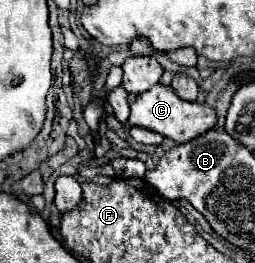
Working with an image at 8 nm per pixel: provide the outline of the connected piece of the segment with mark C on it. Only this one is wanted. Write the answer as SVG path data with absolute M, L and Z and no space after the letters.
M154 85L146 93L128 95L128 101L130 101L130 109L132 109L130 119L128 119L130 125L146 127L176 143L188 143L190 139L204 135L206 131L210 131L216 125L216 111L210 105L184 101L172 91L172 87L166 87L166 85Z

